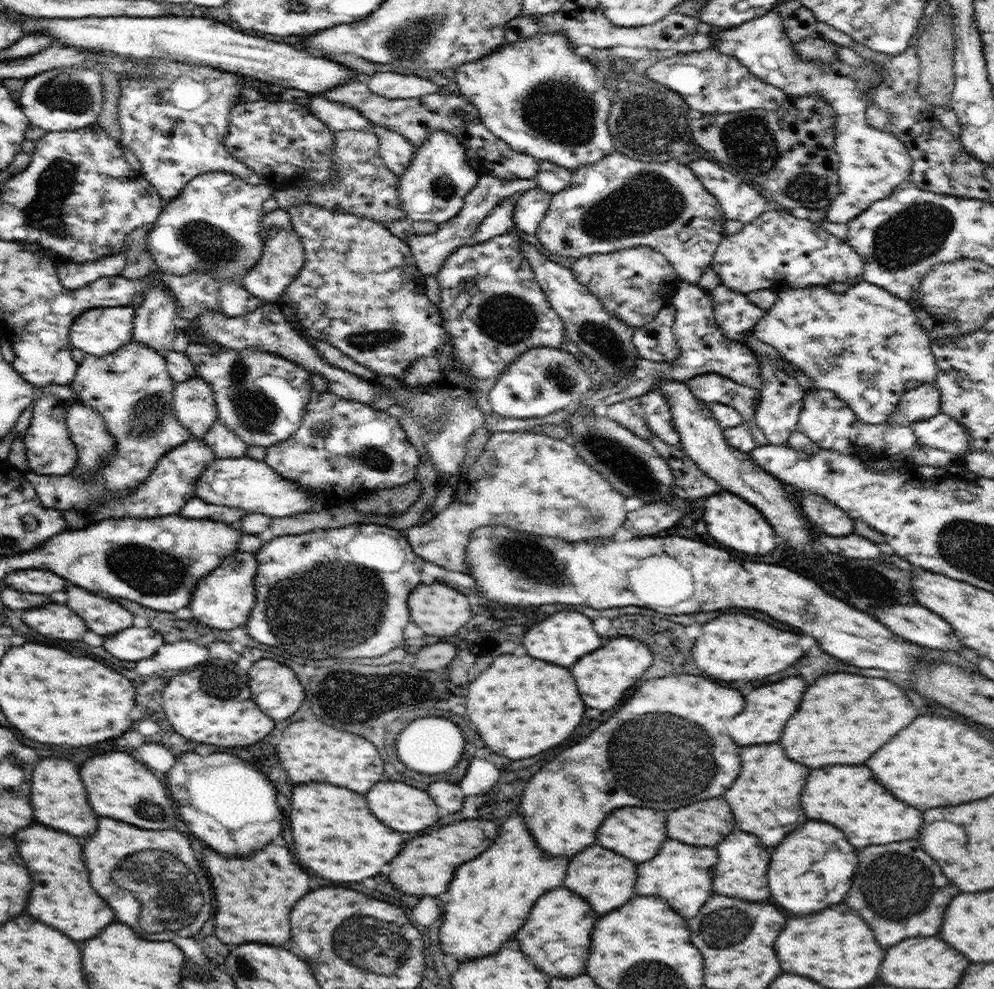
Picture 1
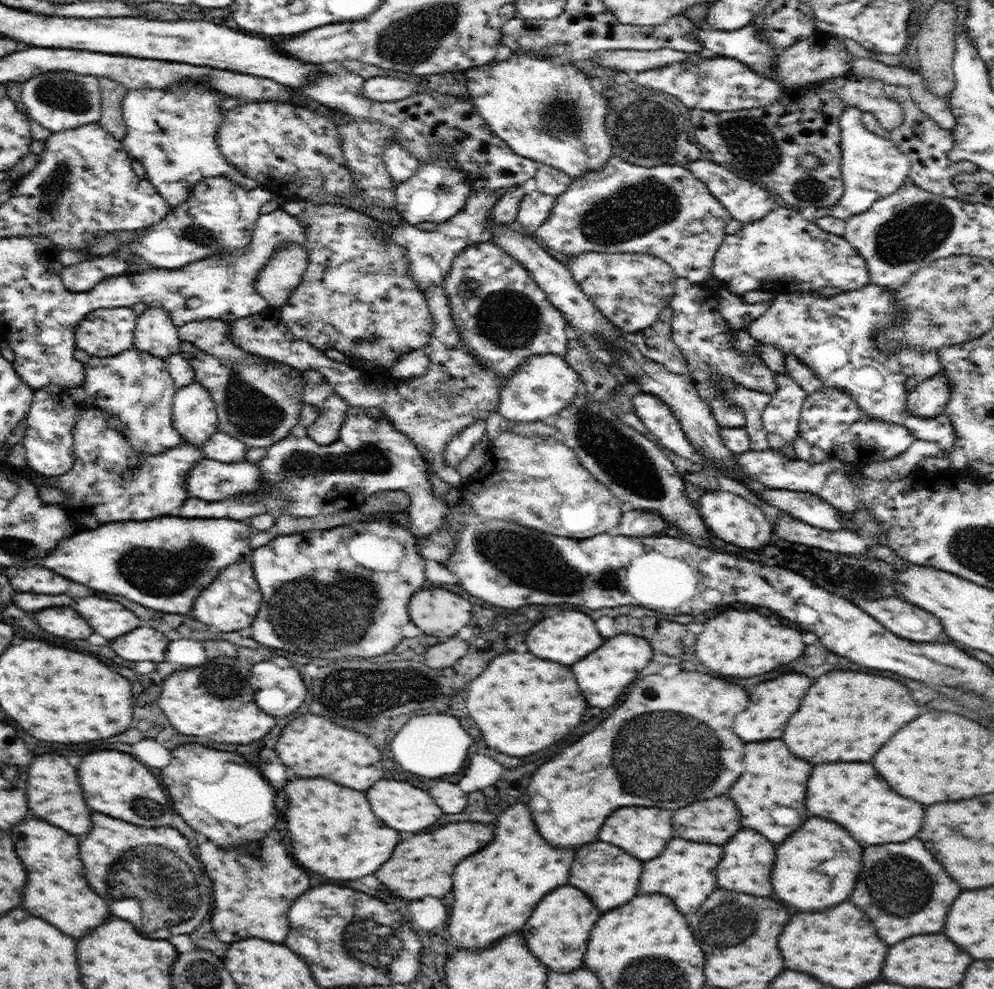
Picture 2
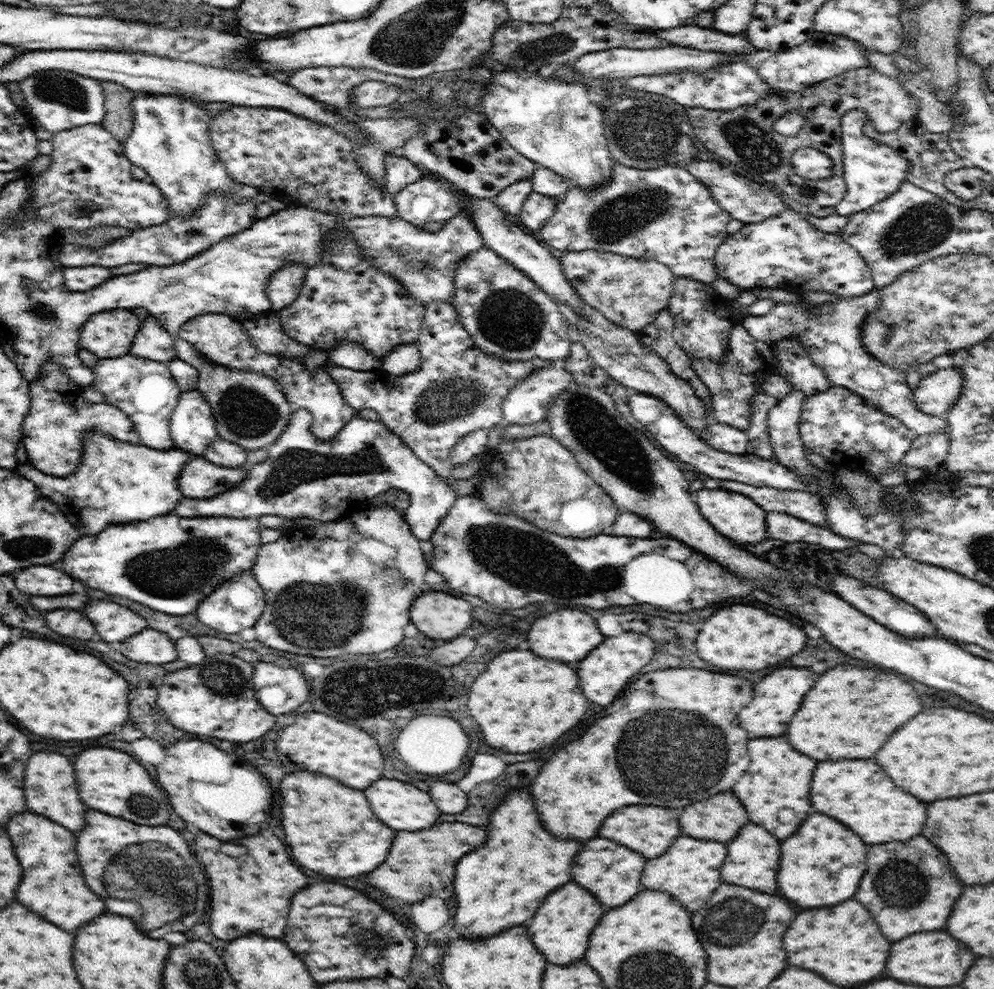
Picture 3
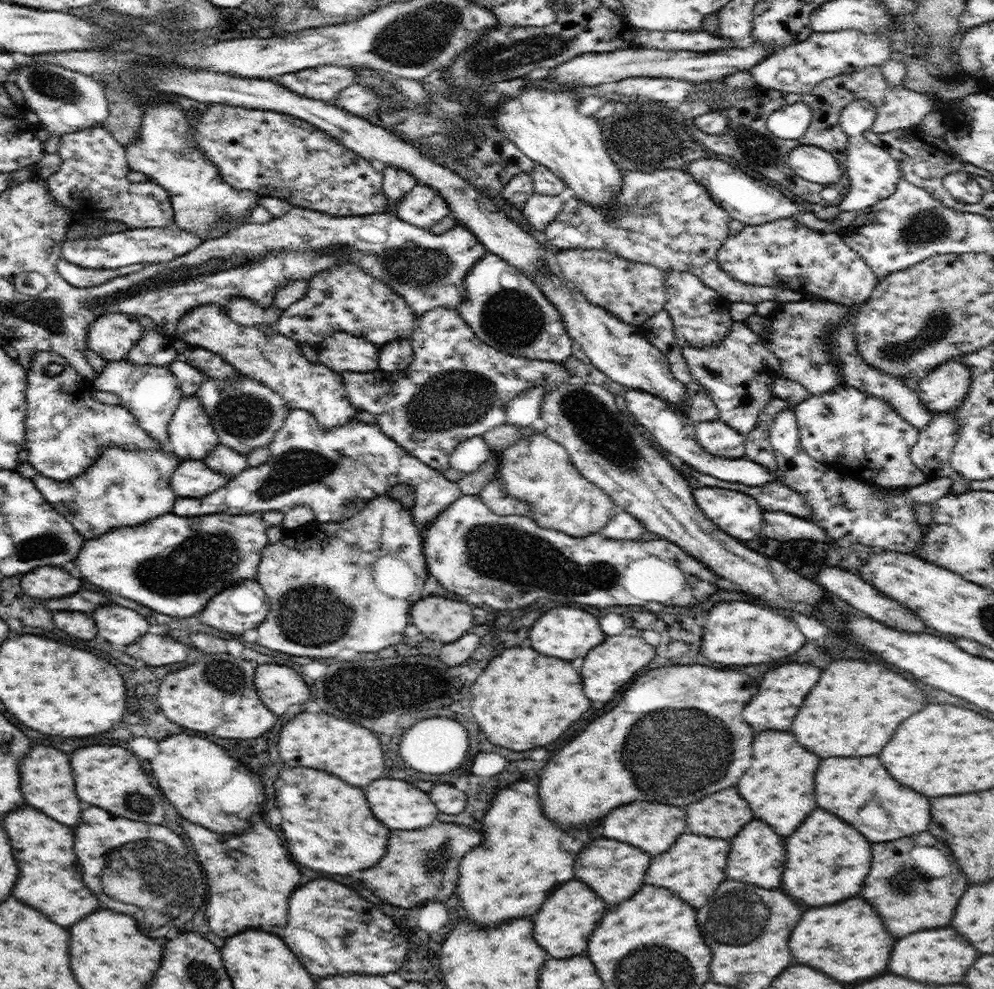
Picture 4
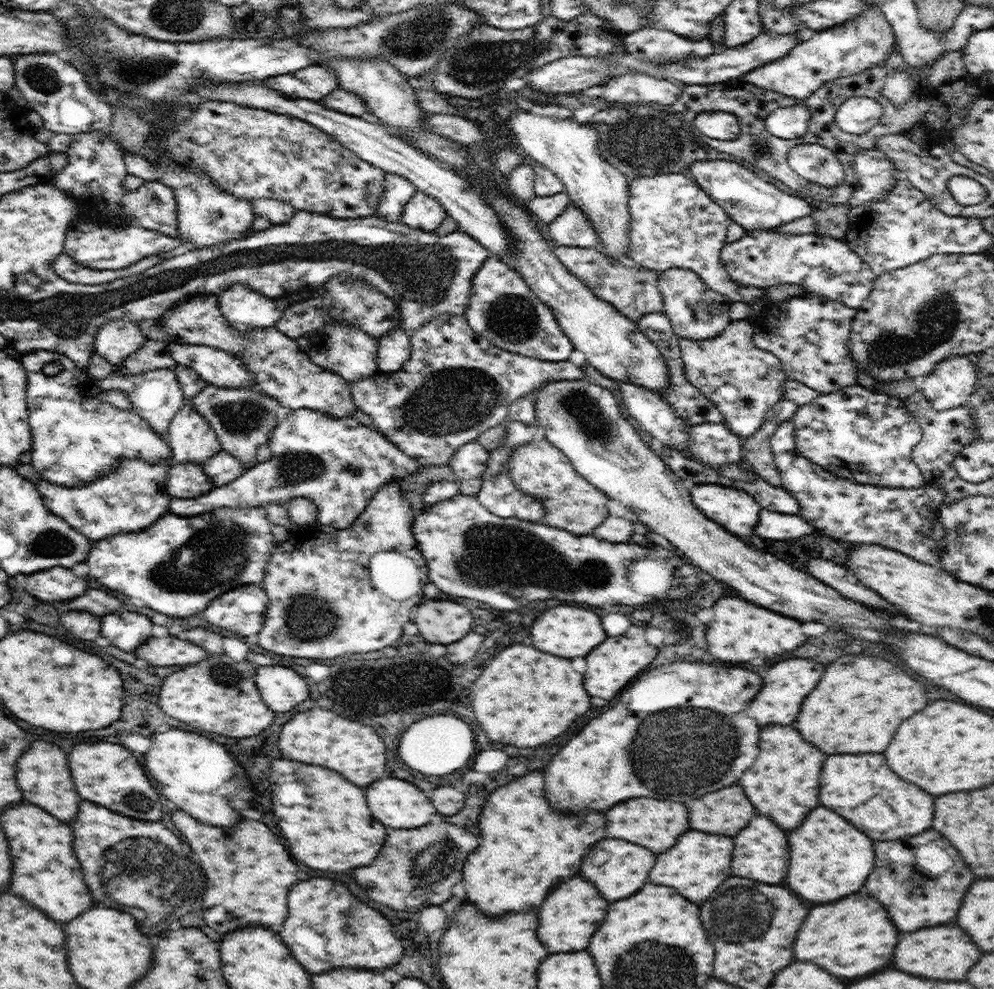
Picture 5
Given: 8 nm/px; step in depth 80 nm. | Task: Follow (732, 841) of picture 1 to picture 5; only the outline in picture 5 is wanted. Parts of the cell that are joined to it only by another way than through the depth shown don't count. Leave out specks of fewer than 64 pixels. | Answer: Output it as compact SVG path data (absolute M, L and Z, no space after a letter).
M756 816L740 834L734 836L734 860L732 860L732 874L744 876L750 880L758 880L764 884L780 884L788 874L790 864L790 846L788 834L780 830L772 820L766 816Z

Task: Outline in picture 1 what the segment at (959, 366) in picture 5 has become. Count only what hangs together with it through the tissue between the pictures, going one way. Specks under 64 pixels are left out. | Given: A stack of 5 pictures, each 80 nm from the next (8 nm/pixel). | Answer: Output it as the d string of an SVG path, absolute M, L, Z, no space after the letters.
M922 383L909 391L899 400L896 410L887 418L886 423L909 424L918 420L928 420L941 409L941 396L936 383Z

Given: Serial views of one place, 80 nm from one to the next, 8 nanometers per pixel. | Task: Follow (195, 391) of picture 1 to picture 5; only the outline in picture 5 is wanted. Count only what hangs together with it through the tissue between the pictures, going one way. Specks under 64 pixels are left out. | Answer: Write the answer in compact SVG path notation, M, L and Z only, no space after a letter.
M188 400L171 420L165 439L172 448L172 462L202 464L220 452L221 444L208 421Z

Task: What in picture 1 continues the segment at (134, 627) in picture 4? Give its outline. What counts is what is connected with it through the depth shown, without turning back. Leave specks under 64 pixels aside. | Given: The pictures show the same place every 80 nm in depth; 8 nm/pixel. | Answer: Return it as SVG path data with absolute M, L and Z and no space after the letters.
M72 586L66 592L68 592L66 604L86 622L86 626L92 632L100 636L116 634L124 628L130 628L134 622L134 616L116 602L100 598L78 586Z

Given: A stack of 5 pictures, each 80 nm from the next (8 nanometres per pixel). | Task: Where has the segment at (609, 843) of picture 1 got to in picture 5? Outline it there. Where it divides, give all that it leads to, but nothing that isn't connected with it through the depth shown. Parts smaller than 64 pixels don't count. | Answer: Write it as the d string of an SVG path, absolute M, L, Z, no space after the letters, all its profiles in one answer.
M636 798L626 800L622 804L616 804L606 812L606 832L612 838L622 838L646 848L654 848L652 852L660 854L668 848L672 848L678 842L678 836L684 834L688 826L688 808L682 802L670 802L670 800L650 800L650 798Z

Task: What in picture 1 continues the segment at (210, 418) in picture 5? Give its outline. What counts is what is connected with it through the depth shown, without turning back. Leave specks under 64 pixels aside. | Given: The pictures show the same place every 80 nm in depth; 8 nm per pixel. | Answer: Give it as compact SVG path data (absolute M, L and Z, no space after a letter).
M200 342L188 343L185 353L193 361L197 376L211 386L221 423L239 436L247 446L268 448L290 438L298 430L306 405L315 393L310 382L314 372L292 362L290 358L282 358L255 348L234 350Z

